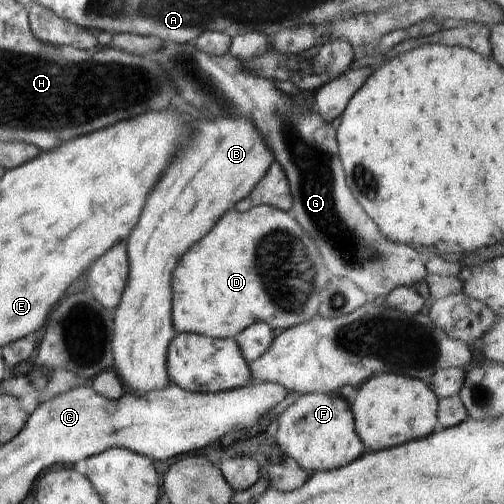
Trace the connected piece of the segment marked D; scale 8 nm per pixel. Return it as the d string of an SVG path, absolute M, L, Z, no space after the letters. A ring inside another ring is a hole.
M256 206L248 212L230 210L220 216L212 232L178 260L178 268L172 276L172 324L178 333L192 332L219 339L234 339L255 322L265 322L272 330L286 330L319 316L321 292L330 284L330 277L314 240L305 236L289 211L270 206Z

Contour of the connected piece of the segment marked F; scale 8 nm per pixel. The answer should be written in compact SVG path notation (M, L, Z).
M334 393L304 394L278 418L276 442L292 463L300 465L309 475L314 471L331 471L356 460L364 446L354 428L350 401Z

